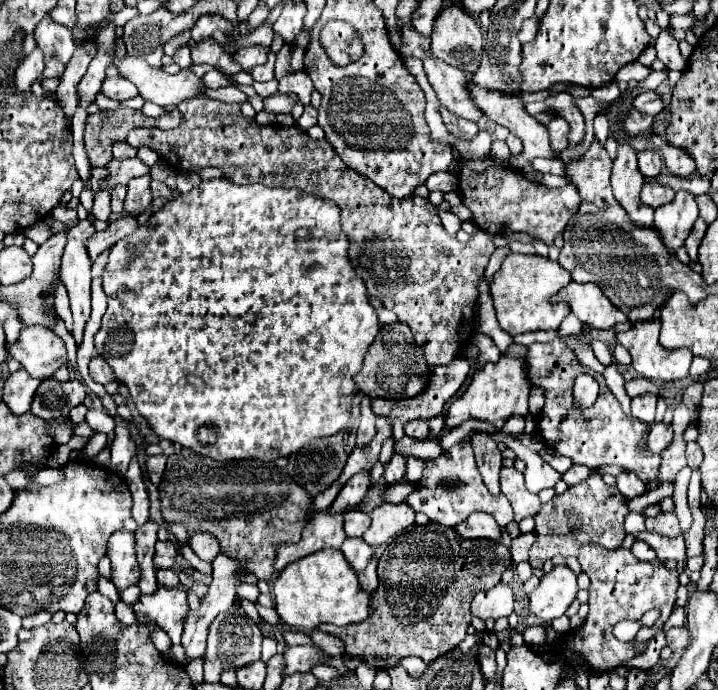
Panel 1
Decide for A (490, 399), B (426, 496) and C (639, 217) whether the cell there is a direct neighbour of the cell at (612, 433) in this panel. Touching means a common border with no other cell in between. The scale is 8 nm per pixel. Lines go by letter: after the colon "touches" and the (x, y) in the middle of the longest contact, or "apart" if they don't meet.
A: touches (528, 366)
B: apart
C: apart

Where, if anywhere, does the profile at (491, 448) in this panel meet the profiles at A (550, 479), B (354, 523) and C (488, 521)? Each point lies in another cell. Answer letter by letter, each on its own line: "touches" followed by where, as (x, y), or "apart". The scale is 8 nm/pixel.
A: touches (493, 438)
B: apart
C: apart

